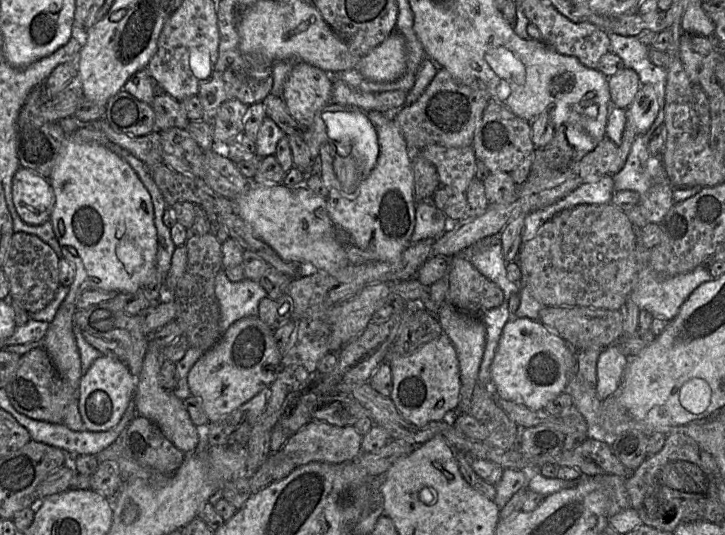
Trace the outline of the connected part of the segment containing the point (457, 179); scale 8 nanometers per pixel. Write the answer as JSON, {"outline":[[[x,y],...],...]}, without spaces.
{"outline":[[[431,144],[421,152],[435,166],[440,186],[466,193],[475,178],[476,157],[473,146],[456,148]]]}

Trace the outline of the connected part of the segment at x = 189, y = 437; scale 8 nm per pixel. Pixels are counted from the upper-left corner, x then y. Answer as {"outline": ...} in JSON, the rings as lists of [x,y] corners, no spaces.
{"outline":[[[150,341],[148,348],[144,357],[142,370],[139,375],[134,375],[139,377],[139,383],[136,391],[136,412],[138,416],[143,416],[154,422],[163,432],[163,434],[183,453],[192,454],[197,448],[199,442],[199,435],[197,431],[197,426],[192,422],[188,411],[184,407],[183,400],[175,396],[175,394],[163,388],[160,384],[160,368],[163,361],[162,351],[158,345]]]}

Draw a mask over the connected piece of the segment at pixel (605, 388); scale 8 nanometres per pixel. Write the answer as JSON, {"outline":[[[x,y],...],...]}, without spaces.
{"outline":[[[614,344],[601,350],[596,372],[596,394],[600,402],[618,389],[628,360]]]}

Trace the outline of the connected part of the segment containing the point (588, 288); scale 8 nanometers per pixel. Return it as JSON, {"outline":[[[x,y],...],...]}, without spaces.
{"outline":[[[611,203],[577,205],[556,213],[534,238],[521,244],[515,261],[521,270],[520,288],[527,284],[534,299],[543,306],[619,310],[637,279],[636,234],[626,212]]]}

